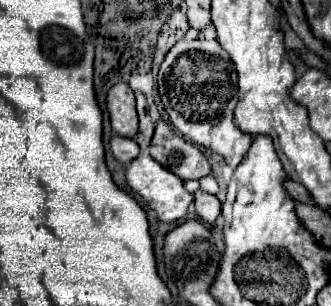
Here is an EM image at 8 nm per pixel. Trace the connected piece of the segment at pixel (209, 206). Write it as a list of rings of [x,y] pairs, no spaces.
[[[198,190],[198,192],[194,194],[194,198],[196,198],[196,200],[194,200],[194,206],[196,206],[198,216],[200,216],[204,222],[208,222],[208,224],[214,226],[216,218],[220,216],[220,200],[218,200],[216,196],[204,192],[204,190]]]

